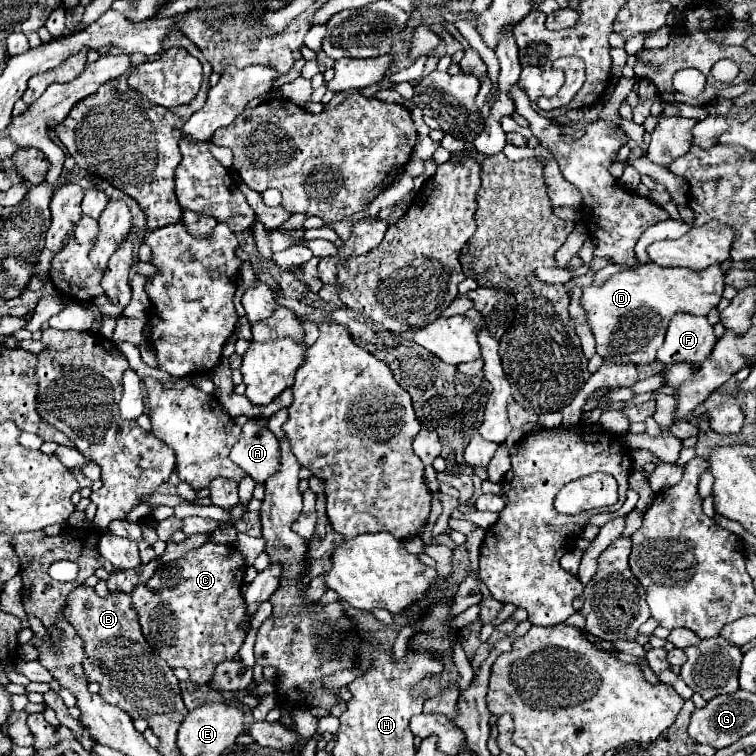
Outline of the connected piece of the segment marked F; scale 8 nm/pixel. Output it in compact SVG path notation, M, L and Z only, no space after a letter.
M678 312L668 324L666 340L658 350L658 360L662 364L700 362L712 352L714 344L714 328L706 318Z

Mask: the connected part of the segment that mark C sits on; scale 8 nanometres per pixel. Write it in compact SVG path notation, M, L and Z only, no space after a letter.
M206 542L186 556L162 564L146 584L138 584L130 592L132 606L138 614L138 622L148 644L172 666L186 668L192 674L194 684L208 684L220 662L232 660L246 640L242 622L246 620L246 602L240 594L246 576L246 560L236 546Z

